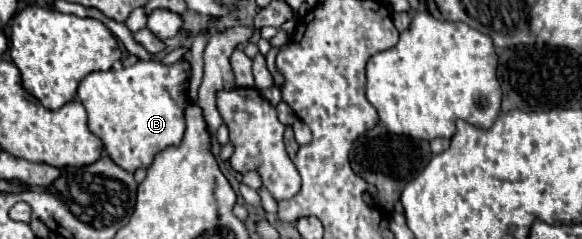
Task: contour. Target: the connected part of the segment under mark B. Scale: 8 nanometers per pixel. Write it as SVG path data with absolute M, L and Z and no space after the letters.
M138 61L130 67L94 71L80 81L78 99L88 113L88 129L104 143L108 157L124 171L134 173L136 169L148 169L156 153L166 147L180 145L180 131L184 133L184 97L182 91L188 85L190 63L178 61L174 65L162 65L160 61Z

